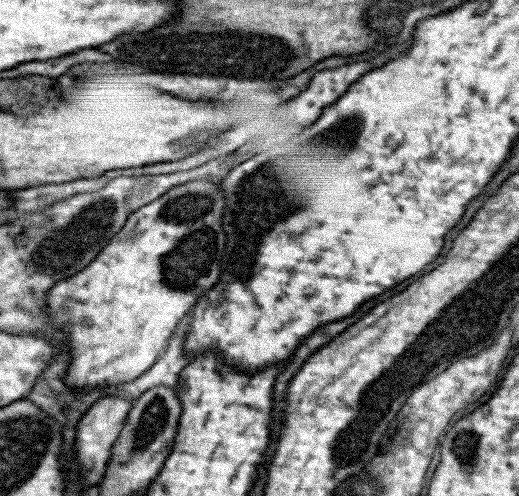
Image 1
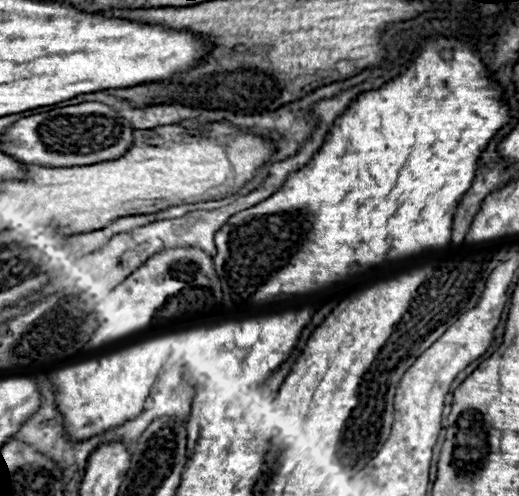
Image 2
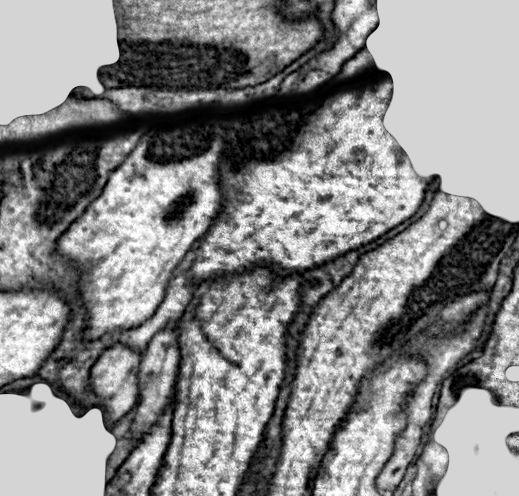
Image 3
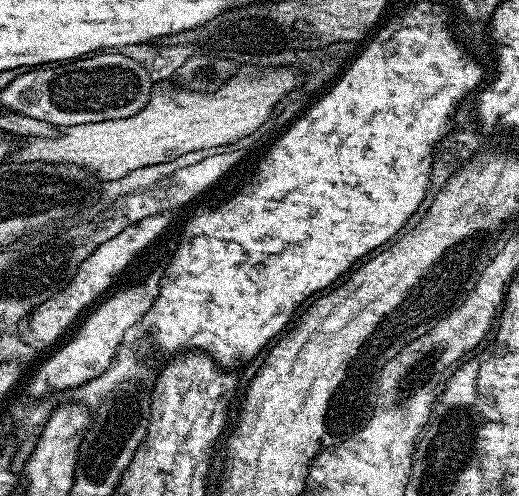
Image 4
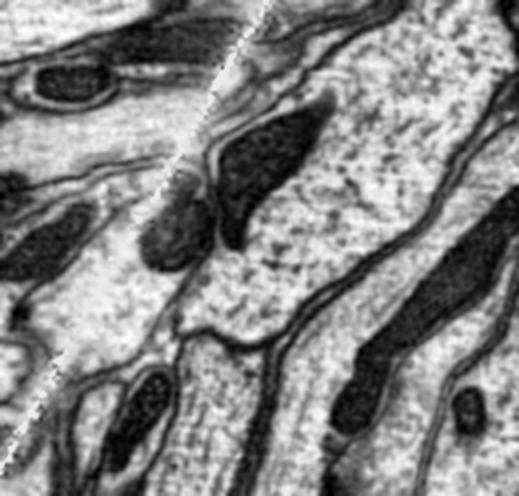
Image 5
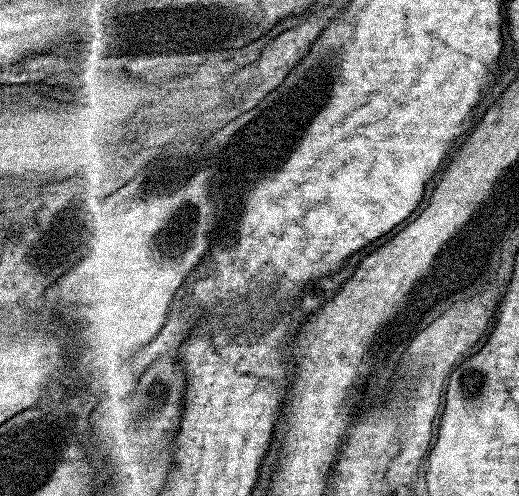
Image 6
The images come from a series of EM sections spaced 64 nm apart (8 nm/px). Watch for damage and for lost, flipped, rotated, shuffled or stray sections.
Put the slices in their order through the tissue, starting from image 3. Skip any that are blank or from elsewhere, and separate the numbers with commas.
3, 6, 1, 5, 2, 4

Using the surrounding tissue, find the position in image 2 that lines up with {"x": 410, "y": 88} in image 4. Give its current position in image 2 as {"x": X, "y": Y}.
{"x": 428, "y": 147}

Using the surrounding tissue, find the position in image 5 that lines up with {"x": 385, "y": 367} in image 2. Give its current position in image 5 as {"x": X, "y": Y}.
{"x": 386, "y": 348}

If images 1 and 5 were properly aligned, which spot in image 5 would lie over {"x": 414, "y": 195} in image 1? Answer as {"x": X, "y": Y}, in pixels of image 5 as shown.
{"x": 402, "y": 153}

